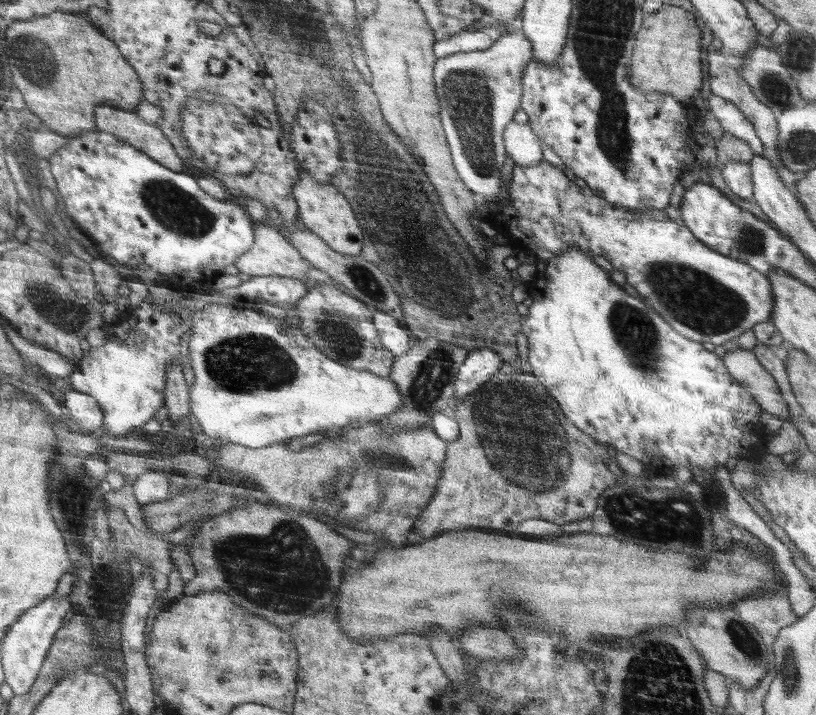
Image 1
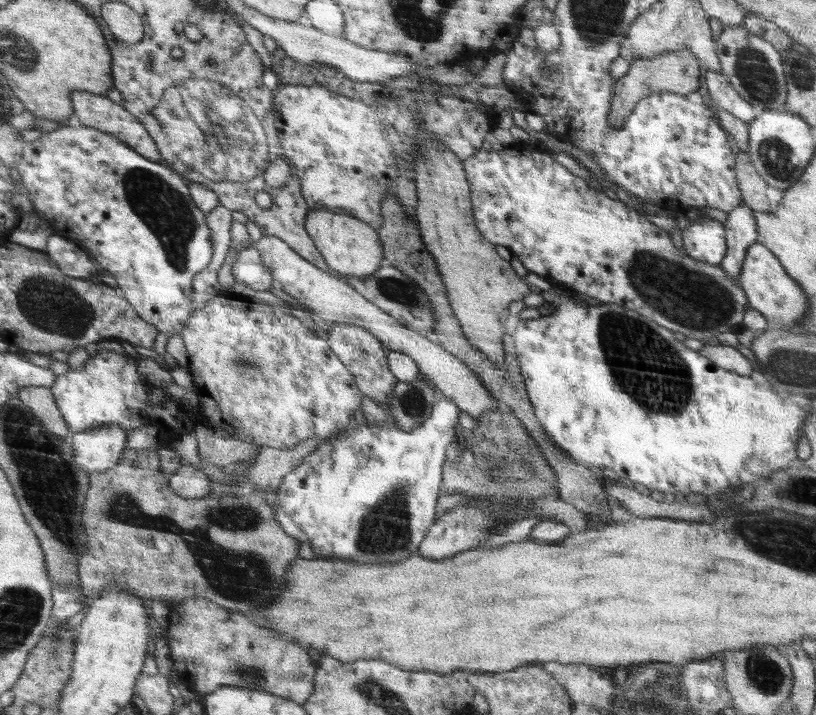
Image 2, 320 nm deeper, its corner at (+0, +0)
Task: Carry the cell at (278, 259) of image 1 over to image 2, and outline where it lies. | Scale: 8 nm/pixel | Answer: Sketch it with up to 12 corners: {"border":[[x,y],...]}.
{"border":[[276,235],[253,246],[274,284],[329,324],[374,334],[462,412],[499,402],[439,343]]}

